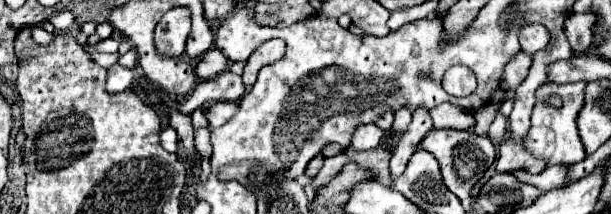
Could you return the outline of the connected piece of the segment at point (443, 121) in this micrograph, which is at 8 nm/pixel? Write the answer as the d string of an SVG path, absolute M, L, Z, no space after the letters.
M442 103L434 109L430 109L430 115L434 119L434 127L452 127L452 129L462 129L462 131L472 131L474 129L474 121L472 121L472 113L468 113L466 109L452 105L452 103Z

